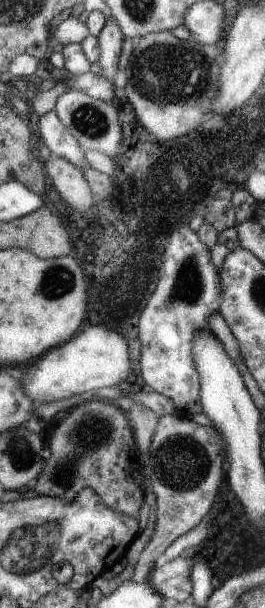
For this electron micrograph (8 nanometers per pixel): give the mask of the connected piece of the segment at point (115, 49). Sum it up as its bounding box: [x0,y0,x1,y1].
[98,16,126,82]

